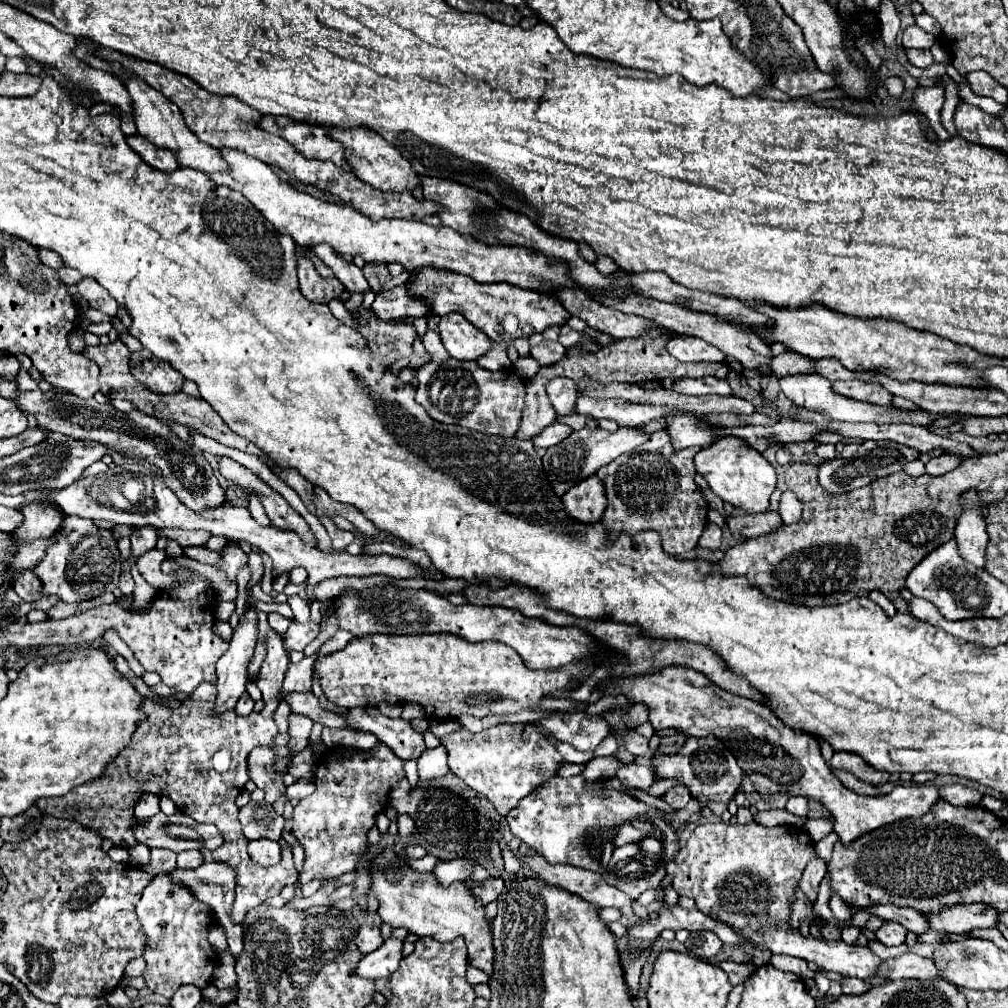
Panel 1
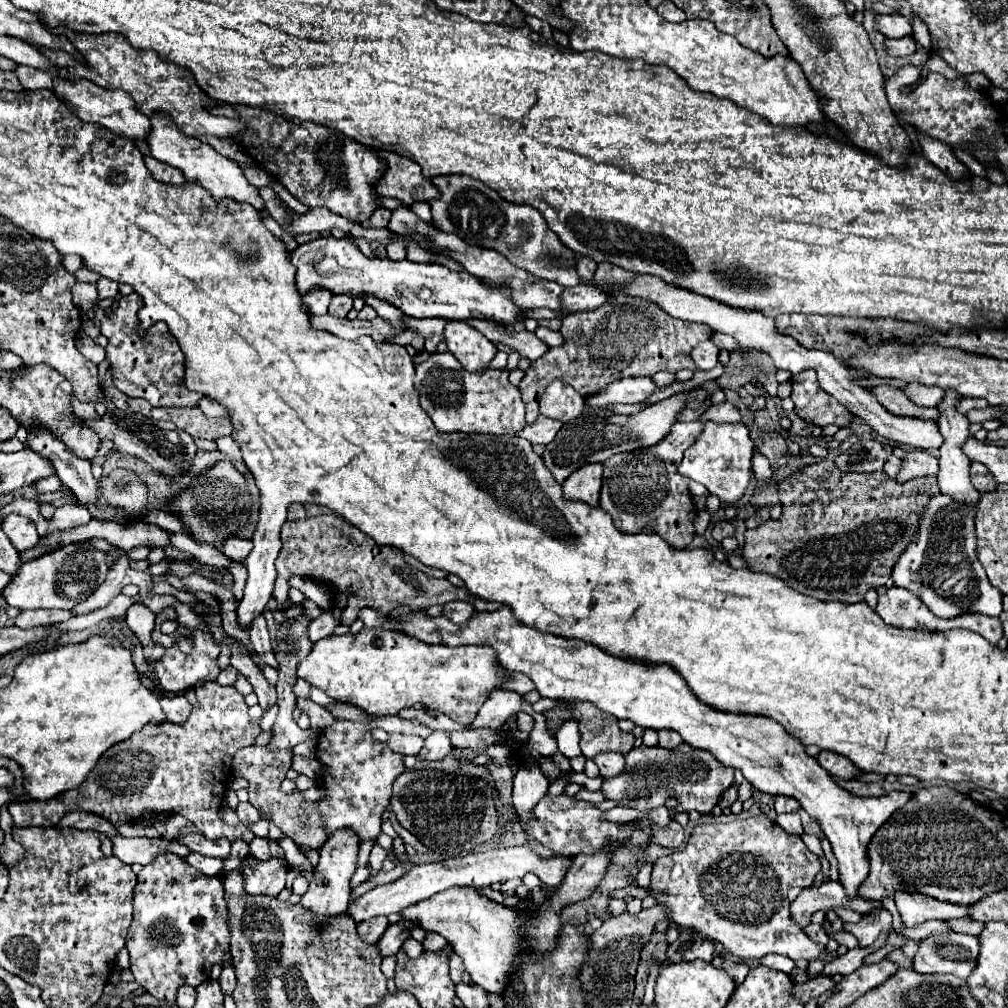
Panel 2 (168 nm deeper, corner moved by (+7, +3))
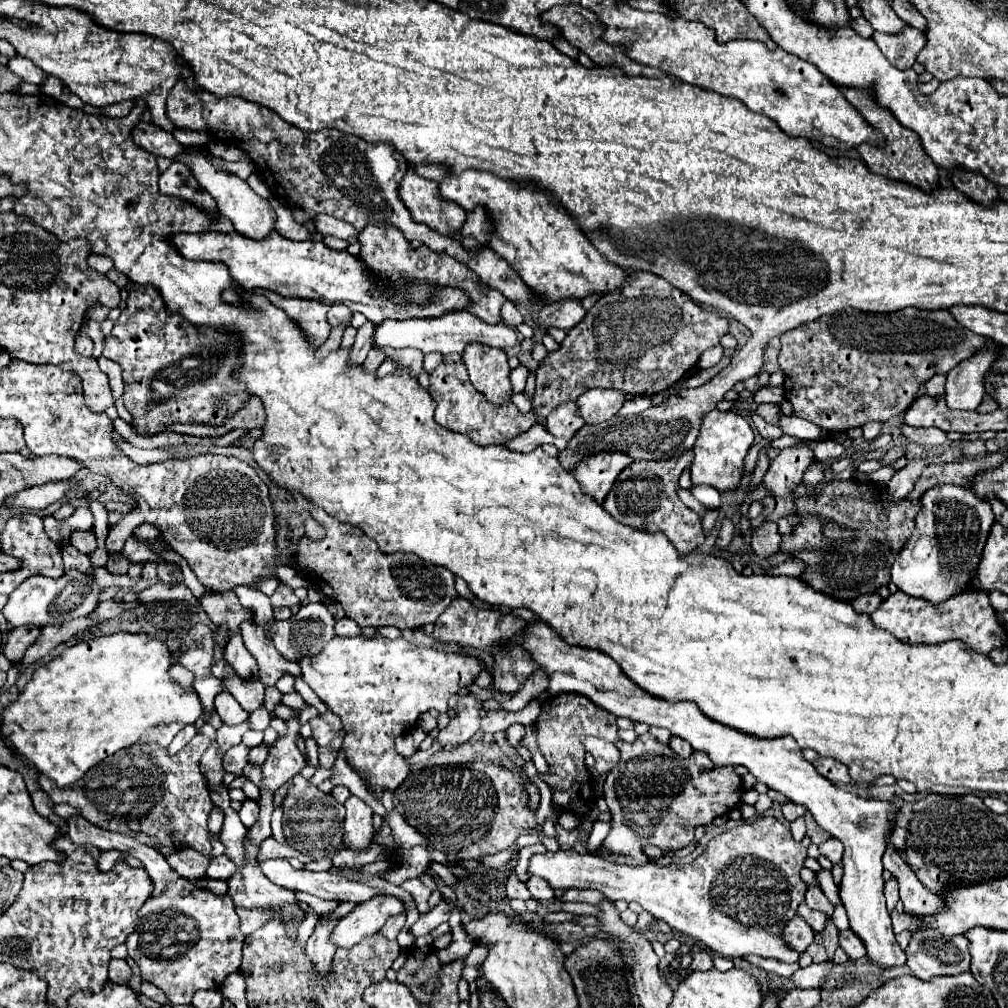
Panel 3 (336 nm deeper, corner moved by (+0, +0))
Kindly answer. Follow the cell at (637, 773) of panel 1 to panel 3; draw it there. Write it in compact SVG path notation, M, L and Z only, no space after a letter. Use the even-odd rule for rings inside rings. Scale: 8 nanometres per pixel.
M585 737L583 747L587 753L595 757L597 773L609 773L619 763L619 751L609 741L603 741L597 737Z

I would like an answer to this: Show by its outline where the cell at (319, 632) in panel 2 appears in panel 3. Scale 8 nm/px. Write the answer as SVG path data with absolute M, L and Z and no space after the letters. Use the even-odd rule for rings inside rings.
M343 617L335 623L335 633L341 637L357 637L357 635L361 635L361 627L355 621Z

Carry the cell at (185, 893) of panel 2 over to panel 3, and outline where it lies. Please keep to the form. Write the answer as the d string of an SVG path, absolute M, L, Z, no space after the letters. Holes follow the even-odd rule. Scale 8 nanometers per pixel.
M79 815L67 819L67 835L77 845L127 853L139 859L147 869L155 889L139 909L139 921L125 945L129 957L135 959L141 969L141 979L147 979L165 991L173 1005L191 1005L191 997L197 991L219 989L227 975L239 971L245 937L239 931L239 917L229 895L219 897L207 889L193 887L167 865L159 851L131 839L129 835L99 829Z

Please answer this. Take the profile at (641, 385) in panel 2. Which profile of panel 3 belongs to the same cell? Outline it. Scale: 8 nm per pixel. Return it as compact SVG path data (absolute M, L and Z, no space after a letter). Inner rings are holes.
M589 389L575 403L579 417L583 417L587 425L597 425L617 415L621 405L625 403L625 397L625 393L619 393L615 389Z

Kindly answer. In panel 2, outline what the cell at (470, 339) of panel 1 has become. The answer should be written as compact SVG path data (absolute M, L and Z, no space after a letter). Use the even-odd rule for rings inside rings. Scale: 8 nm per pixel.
M446 322L444 342L448 344L448 352L452 352L470 372L486 370L496 354L496 344L468 322Z

